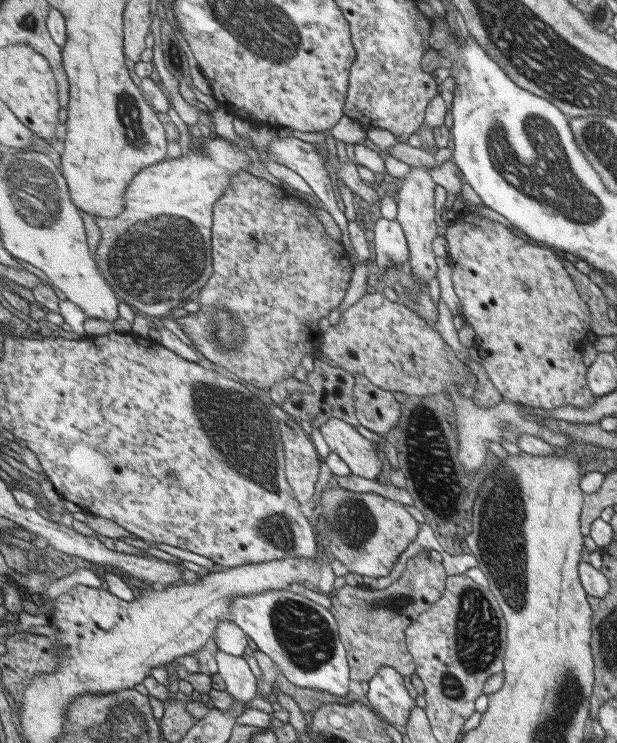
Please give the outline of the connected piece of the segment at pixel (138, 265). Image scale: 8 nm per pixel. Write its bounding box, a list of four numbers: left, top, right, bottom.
[94,137,251,318]

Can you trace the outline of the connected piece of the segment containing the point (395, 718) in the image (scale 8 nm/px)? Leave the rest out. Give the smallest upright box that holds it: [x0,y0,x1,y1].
[367,667,415,726]

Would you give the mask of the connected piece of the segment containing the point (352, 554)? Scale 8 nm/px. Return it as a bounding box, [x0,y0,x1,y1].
[316,488,417,577]

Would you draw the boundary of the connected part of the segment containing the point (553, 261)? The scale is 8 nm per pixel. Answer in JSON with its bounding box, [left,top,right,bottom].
[446,183,595,409]

